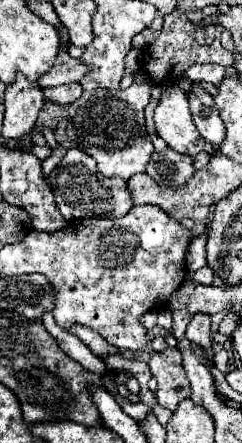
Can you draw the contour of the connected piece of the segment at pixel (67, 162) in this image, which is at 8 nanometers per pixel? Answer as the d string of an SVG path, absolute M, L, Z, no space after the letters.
M71 147L67 155L57 163L57 167L49 175L49 185L53 189L55 201L59 211L67 217L67 221L73 219L85 219L85 217L109 217L115 219L119 215L125 215L133 203L127 191L127 185L123 179L107 179L99 175L95 169L95 161L87 157L83 151Z

